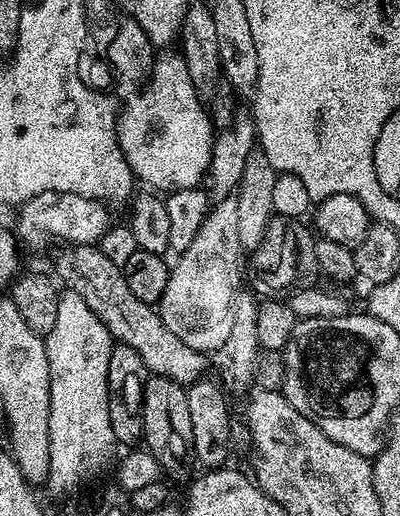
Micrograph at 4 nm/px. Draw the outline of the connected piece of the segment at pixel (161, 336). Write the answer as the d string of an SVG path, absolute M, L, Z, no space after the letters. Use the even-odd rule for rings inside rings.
M71 244L58 257L57 280L71 293L76 293L96 311L96 317L104 327L108 327L111 338L117 344L132 347L140 359L144 359L147 374L172 379L177 385L201 381L207 376L207 354L188 347L177 335L172 335L160 319L154 305L136 299L135 294L125 282L123 268L112 263L97 244ZM62 281L63 283L62 283Z

